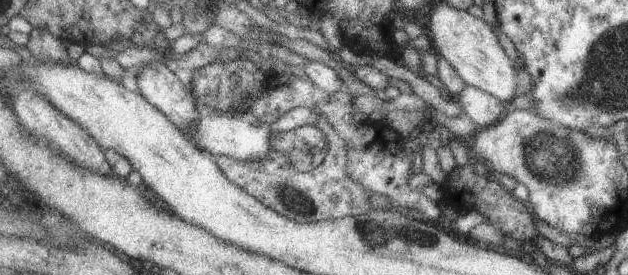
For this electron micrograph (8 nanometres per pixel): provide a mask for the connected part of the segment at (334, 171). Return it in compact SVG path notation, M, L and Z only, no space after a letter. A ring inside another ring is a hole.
M299 106L277 118L273 129L276 132L283 132L307 124L315 124L323 132L327 142L325 158L312 170L297 172L289 164L289 160L281 152L276 151L271 151L267 158L263 158L259 162L237 162L236 159L227 156L215 155L212 156L212 159L233 184L240 187L241 190L247 191L249 195L267 208L294 222L319 222L368 212L371 209L369 196L372 194L365 192L361 186L347 178L347 174L345 174L346 144L325 116L313 112L305 106Z

